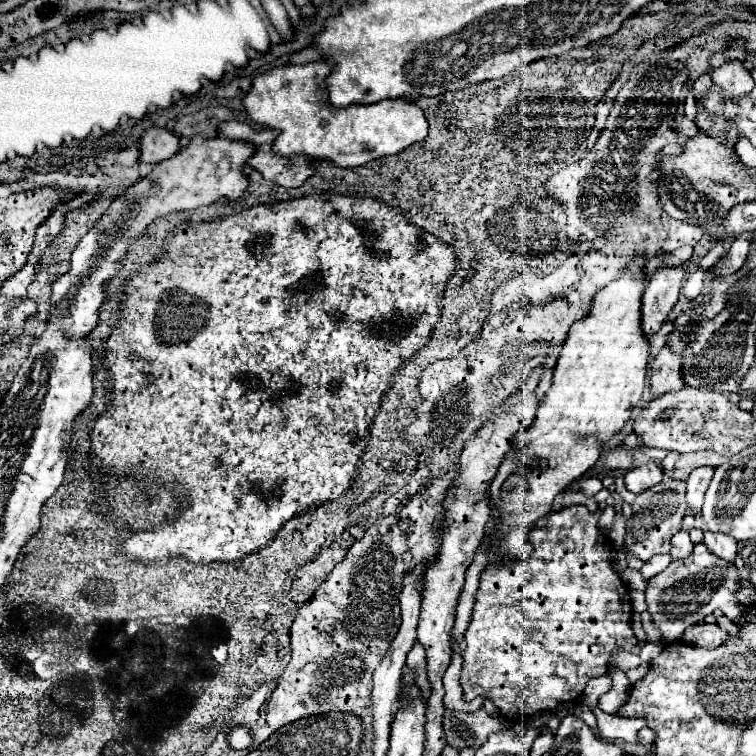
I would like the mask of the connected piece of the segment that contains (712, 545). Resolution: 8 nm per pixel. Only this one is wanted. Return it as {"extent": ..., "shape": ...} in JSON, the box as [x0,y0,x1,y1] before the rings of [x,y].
{"extent":[704,531,738,561],"shape":[[[704,531],[704,543],[706,547],[716,553],[718,557],[726,561],[734,561],[738,553],[738,541],[726,533],[714,533],[714,531]]]}

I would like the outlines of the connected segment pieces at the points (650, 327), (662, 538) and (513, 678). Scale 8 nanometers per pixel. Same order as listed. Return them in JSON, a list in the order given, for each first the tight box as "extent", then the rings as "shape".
[{"extent":[642,261,690,337],"shape":[[[690,261],[678,265],[662,265],[654,271],[652,279],[642,297],[644,307],[644,333],[652,337],[662,323],[668,319],[670,311],[678,303],[682,285],[690,277]]]},{"extent":[626,479,688,561],"shape":[[[664,479],[650,489],[636,495],[636,501],[632,503],[632,515],[626,521],[626,549],[636,555],[638,559],[646,561],[656,553],[668,553],[670,551],[670,539],[676,531],[682,527],[682,519],[686,515],[688,503],[686,503],[686,481],[680,479]]]},{"extent":[460,505,638,720],"shape":[[[572,505],[572,507],[564,507],[564,509],[560,509],[560,511],[552,511],[552,513],[548,513],[548,517],[546,517],[546,525],[544,525],[544,527],[534,527],[534,529],[530,529],[528,539],[530,539],[530,545],[534,547],[530,559],[526,559],[526,561],[518,561],[518,559],[510,559],[510,561],[508,561],[508,559],[502,559],[502,561],[500,561],[500,557],[494,557],[494,559],[486,565],[486,569],[484,569],[482,575],[480,575],[480,591],[478,591],[478,595],[476,595],[474,613],[472,613],[472,619],[470,619],[470,625],[468,625],[468,629],[466,629],[466,633],[464,633],[466,653],[462,653],[462,655],[464,655],[464,663],[462,663],[460,685],[462,685],[462,691],[464,691],[464,699],[466,699],[466,701],[472,701],[472,699],[478,697],[478,695],[488,697],[488,699],[492,699],[492,701],[496,703],[496,707],[500,709],[500,713],[509,720],[513,719],[514,715],[518,715],[518,713],[522,713],[522,715],[534,715],[536,711],[554,711],[554,709],[558,707],[558,703],[562,703],[562,701],[578,701],[578,697],[582,695],[582,691],[584,691],[584,687],[586,687],[586,683],[588,683],[588,679],[592,679],[592,677],[600,677],[600,675],[604,675],[604,673],[608,671],[608,661],[610,661],[610,655],[612,655],[612,653],[616,653],[616,651],[620,651],[620,649],[630,651],[630,649],[638,643],[638,639],[636,639],[636,635],[634,635],[634,631],[632,631],[632,605],[630,605],[630,597],[628,597],[628,587],[622,583],[620,575],[618,575],[618,573],[614,571],[614,567],[612,567],[612,561],[610,561],[610,555],[612,555],[612,543],[610,543],[610,539],[598,529],[598,519],[600,519],[600,515],[602,515],[600,509],[590,511],[590,509],[586,509],[584,505]]]}]

